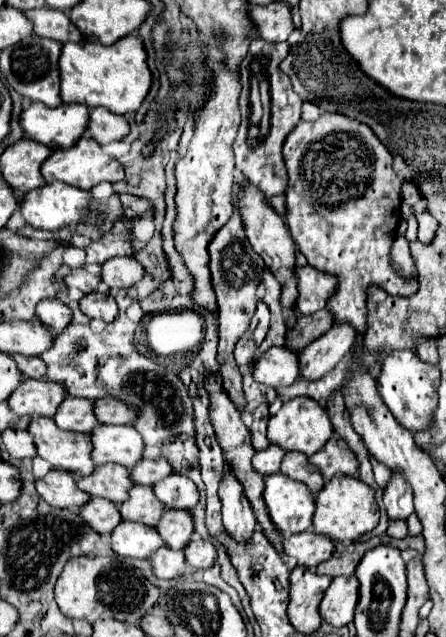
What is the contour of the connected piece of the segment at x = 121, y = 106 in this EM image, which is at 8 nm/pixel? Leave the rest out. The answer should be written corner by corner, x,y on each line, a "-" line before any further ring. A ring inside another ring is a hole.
132,32
112,46
98,42
66,42
60,54
60,98
66,104
84,104
88,108
102,106
112,114
136,112
144,102
152,84
152,74
146,64
146,50
142,38

